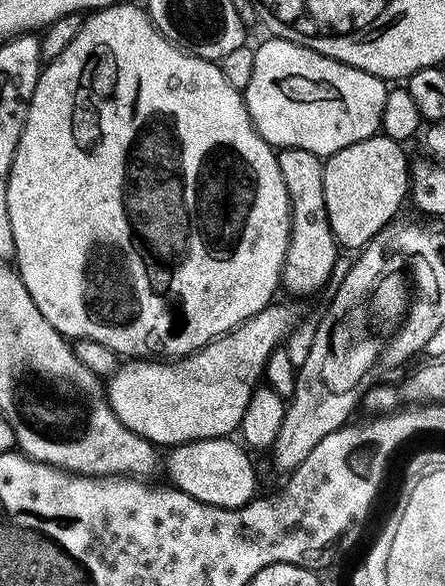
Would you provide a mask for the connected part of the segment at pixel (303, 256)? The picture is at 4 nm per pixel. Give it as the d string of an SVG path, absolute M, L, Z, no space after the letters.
M280 150L278 157L282 168L282 180L286 180L286 192L292 205L292 230L288 234L288 251L284 257L283 287L298 294L312 292L322 287L331 276L336 264L338 247L330 232L330 220L326 216L326 196L322 188L324 163L321 155L305 150Z

